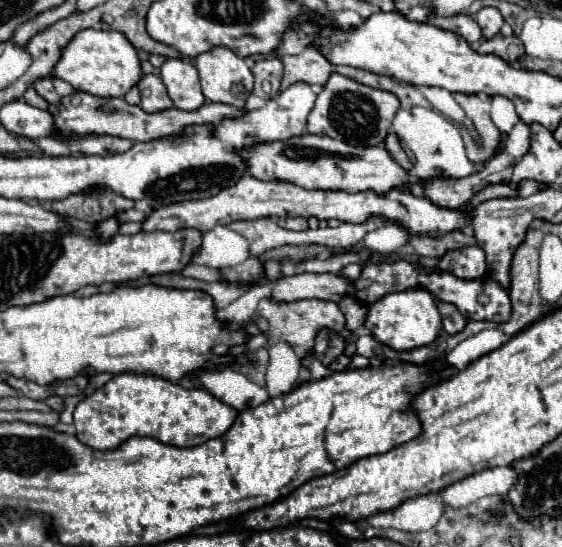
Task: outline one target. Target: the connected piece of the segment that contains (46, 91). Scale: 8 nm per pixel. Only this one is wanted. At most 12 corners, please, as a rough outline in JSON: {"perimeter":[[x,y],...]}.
{"perimeter":[[42,77],[32,83],[36,93],[48,103],[58,103],[50,77]]}

